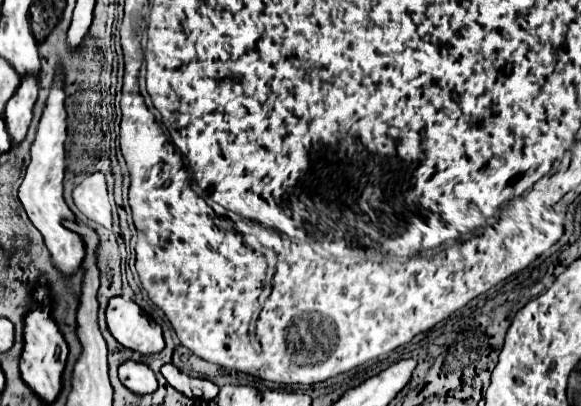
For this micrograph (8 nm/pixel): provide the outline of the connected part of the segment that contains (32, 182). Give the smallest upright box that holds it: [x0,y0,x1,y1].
[19,63,85,275]

